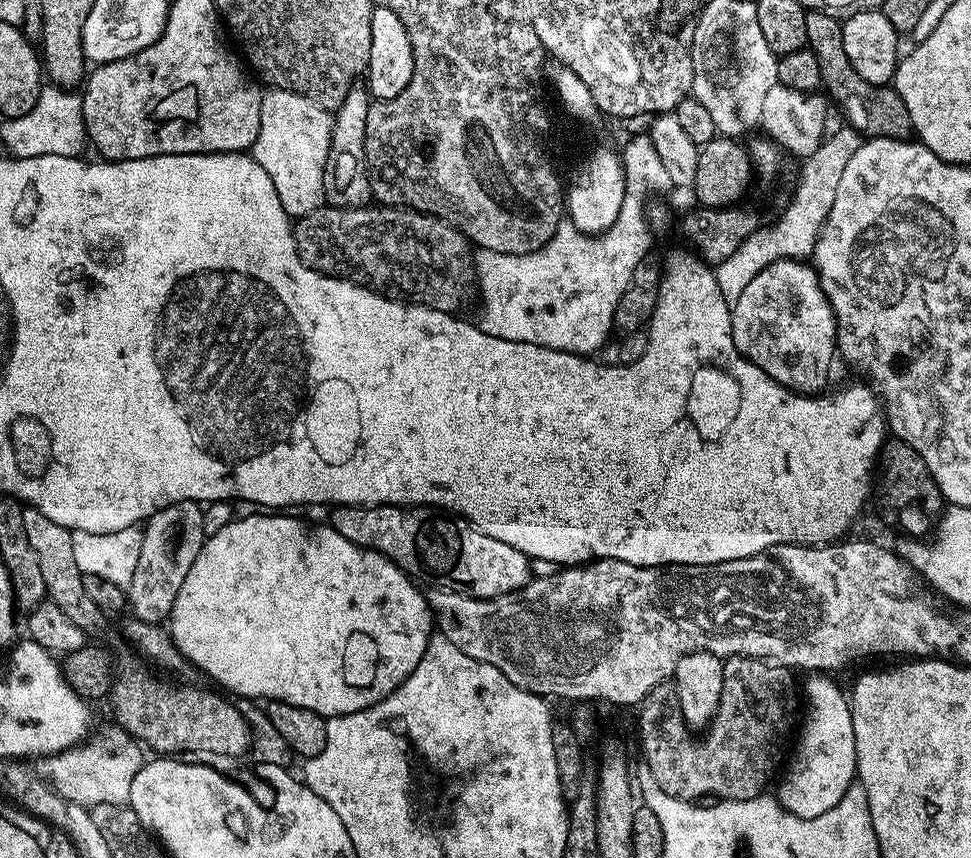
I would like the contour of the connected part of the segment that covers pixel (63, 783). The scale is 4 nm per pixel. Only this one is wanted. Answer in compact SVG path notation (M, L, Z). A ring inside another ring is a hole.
M123 738L124 740L114 743L112 746L108 744L96 744L93 748L84 748L85 746L77 746L63 754L57 754L51 758L45 759L43 761L44 768L48 771L48 776L52 779L52 784L56 787L56 792L60 796L65 796L64 800L68 802L79 802L80 804L87 806L89 809L99 804L128 804L128 799L130 798L130 785L134 783L134 774L138 774L138 770L146 762L146 755L144 756L145 749L141 747L137 741L131 738Z

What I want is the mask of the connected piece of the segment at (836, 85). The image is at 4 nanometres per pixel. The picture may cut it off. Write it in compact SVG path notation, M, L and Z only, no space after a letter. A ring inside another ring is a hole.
M825 12L804 13L804 26L802 36L812 49L812 53L818 58L820 78L823 87L828 87L827 95L833 96L834 104L844 113L844 119L851 127L860 133L861 137L905 139L912 132L910 122L910 110L906 110L906 102L897 94L895 87L881 86L866 82L854 66L850 66L850 58L846 58L846 49L842 46L841 21L835 16Z

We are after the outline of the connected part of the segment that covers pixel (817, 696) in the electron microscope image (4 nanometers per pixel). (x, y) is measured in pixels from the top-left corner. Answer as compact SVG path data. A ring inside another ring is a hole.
M812 674L802 688L802 696L808 699L808 713L804 716L804 725L799 725L800 741L796 744L796 753L792 756L792 761L783 769L780 780L780 792L778 799L785 812L794 814L803 820L818 818L818 814L826 814L846 794L846 790L857 779L856 774L856 743L854 742L854 722L852 721L852 705L849 697L832 681L833 677L828 674Z

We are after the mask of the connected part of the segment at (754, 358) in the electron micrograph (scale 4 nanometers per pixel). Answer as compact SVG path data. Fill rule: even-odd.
M785 258L768 264L750 282L746 290L731 301L732 337L734 346L754 366L758 366L770 378L793 390L820 390L832 368L832 359L837 359L836 315L820 289L820 277L815 267L800 258Z

